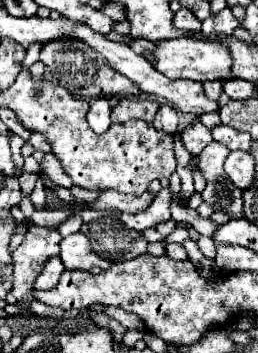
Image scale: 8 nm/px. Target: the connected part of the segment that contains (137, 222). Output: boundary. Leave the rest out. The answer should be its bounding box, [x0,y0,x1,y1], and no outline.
[116,187,172,231]

